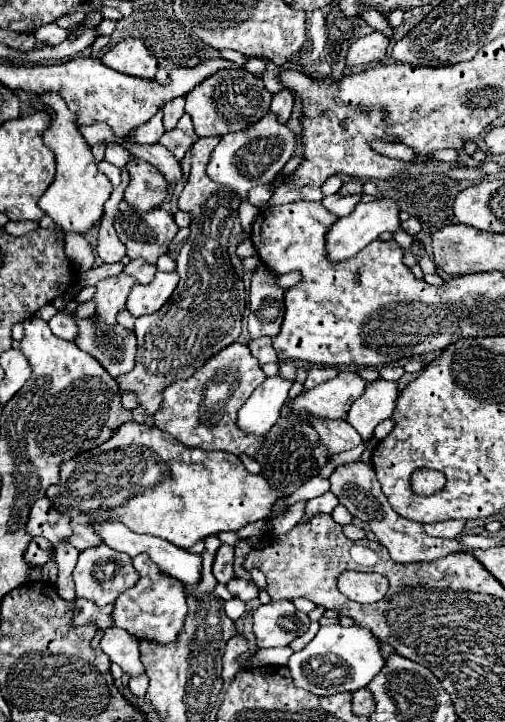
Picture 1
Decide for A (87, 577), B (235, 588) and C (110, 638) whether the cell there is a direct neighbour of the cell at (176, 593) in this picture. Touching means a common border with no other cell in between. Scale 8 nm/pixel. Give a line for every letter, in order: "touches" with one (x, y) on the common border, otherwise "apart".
A: touches (135, 583)
B: apart
C: touches (127, 631)

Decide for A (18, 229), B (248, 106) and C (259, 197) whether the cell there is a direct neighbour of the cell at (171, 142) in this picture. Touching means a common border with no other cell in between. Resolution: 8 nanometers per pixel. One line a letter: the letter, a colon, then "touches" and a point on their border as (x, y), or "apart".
A: apart
B: touches (192, 124)
C: apart

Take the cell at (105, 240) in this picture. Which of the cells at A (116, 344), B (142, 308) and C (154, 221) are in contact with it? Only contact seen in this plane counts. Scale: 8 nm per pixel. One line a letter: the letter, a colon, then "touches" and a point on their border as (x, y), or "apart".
A: apart
B: apart
C: touches (115, 229)

